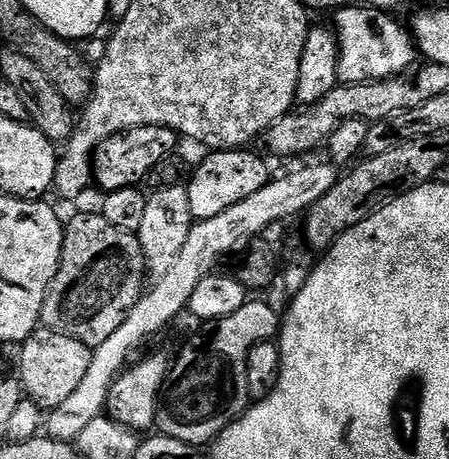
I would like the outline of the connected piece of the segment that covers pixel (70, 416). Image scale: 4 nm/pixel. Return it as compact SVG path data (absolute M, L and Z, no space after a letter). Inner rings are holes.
M330 162L311 163L308 167L299 167L296 171L279 179L268 180L268 183L252 196L225 209L224 213L194 222L175 265L172 265L168 273L154 282L152 291L150 288L144 292L117 332L113 333L113 336L101 346L94 348L89 371L84 380L67 398L65 405L54 408L46 416L46 434L52 439L78 440L81 429L86 429L89 421L104 414L109 389L126 368L127 357L131 356L145 341L161 332L180 312L183 313L186 310L198 282L212 274L225 255L230 256L243 251L270 223L286 222L290 220L289 217L299 214L302 216L310 211L317 201L321 201L321 197L329 193L329 189L333 189L333 185L340 177L340 172Z

